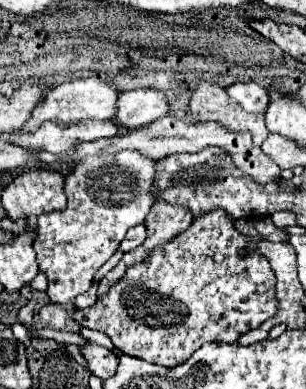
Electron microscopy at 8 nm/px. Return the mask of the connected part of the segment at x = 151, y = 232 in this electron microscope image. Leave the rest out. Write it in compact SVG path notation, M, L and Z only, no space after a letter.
M155 202L145 218L145 226L147 226L145 242L141 246L137 246L135 250L123 254L121 262L99 282L97 296L109 292L113 282L119 282L129 266L143 262L143 258L149 254L149 250L163 246L165 242L171 242L177 234L181 234L181 230L189 228L191 222L193 222L193 216L187 208L177 208L167 202Z

